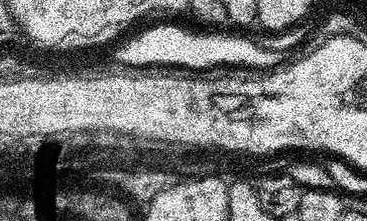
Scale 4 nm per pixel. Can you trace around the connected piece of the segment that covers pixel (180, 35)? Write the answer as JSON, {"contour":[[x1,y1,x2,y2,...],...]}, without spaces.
{"contour":[[158,23,156,25,152,25,146,29,142,29,140,31,135,30,132,34,132,36,130,36,128,39,123,38,121,40,122,43,122,49,119,51,118,53,118,59,123,66,127,66,127,67,155,67,157,69,160,68,166,68,166,69,181,69,184,71,193,71,193,72,201,72,200,69,212,69,214,67,218,67,220,65,230,65,232,67,250,67,252,68,252,71,264,71,270,68,273,68,275,66,275,63,277,62,276,59,276,53,274,50,254,41,252,38,250,37,246,37,244,35,244,33,237,33,234,31,231,31,232,33,228,33,229,31,203,31,200,29,194,29,194,30,198,30,198,31,192,31,190,29,186,29,180,25,176,25,174,23]]}

